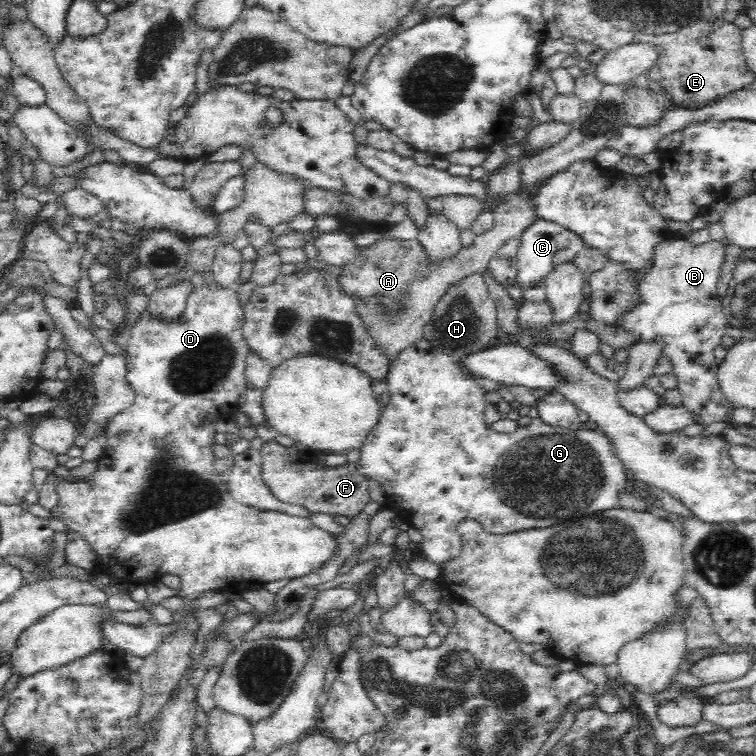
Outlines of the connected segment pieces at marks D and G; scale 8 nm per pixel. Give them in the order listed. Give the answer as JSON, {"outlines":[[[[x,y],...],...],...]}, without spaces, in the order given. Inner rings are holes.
{"outlines":[[[[213,280],[211,283],[194,288],[188,295],[186,306],[182,316],[167,325],[156,321],[148,315],[146,310],[132,324],[130,338],[123,354],[126,362],[125,377],[135,392],[135,399],[128,408],[119,411],[116,416],[108,418],[102,424],[102,431],[106,431],[106,450],[104,450],[103,458],[97,460],[97,469],[90,474],[90,477],[69,483],[62,477],[57,477],[52,482],[59,496],[57,507],[63,514],[63,524],[86,538],[86,542],[92,546],[92,551],[100,559],[99,568],[106,571],[112,578],[121,581],[123,585],[127,586],[128,582],[133,582],[134,579],[137,581],[137,579],[144,578],[145,573],[150,577],[161,577],[166,574],[176,575],[181,580],[181,591],[178,596],[188,600],[198,599],[207,591],[221,591],[227,592],[231,596],[238,596],[242,591],[255,589],[266,583],[281,579],[298,579],[319,571],[334,556],[340,556],[338,536],[318,528],[309,517],[290,516],[288,513],[278,511],[260,511],[236,502],[229,493],[225,479],[214,470],[215,457],[212,453],[212,446],[214,445],[214,436],[217,434],[214,423],[233,417],[237,400],[247,389],[244,368],[250,351],[243,335],[244,309],[238,301],[236,289],[218,287]]],[[[422,337],[418,338],[414,344],[408,345],[408,348],[405,348],[393,360],[385,380],[388,386],[387,390],[390,391],[389,404],[382,408],[376,426],[372,428],[367,439],[363,442],[360,458],[356,465],[357,469],[368,479],[380,482],[386,496],[386,505],[397,513],[397,517],[417,528],[422,534],[420,546],[422,546],[422,552],[426,555],[427,560],[440,565],[460,556],[462,544],[457,531],[458,523],[468,518],[477,520],[488,534],[505,535],[530,528],[548,528],[556,524],[556,518],[560,518],[560,520],[582,518],[595,512],[610,511],[619,507],[620,493],[626,488],[626,482],[631,476],[619,458],[618,452],[615,451],[614,440],[611,440],[611,437],[608,437],[603,430],[582,428],[570,431],[561,426],[550,426],[540,417],[533,418],[529,424],[523,427],[519,426],[510,434],[492,430],[484,423],[485,390],[480,388],[474,377],[464,372],[447,353],[432,346]]]]}

